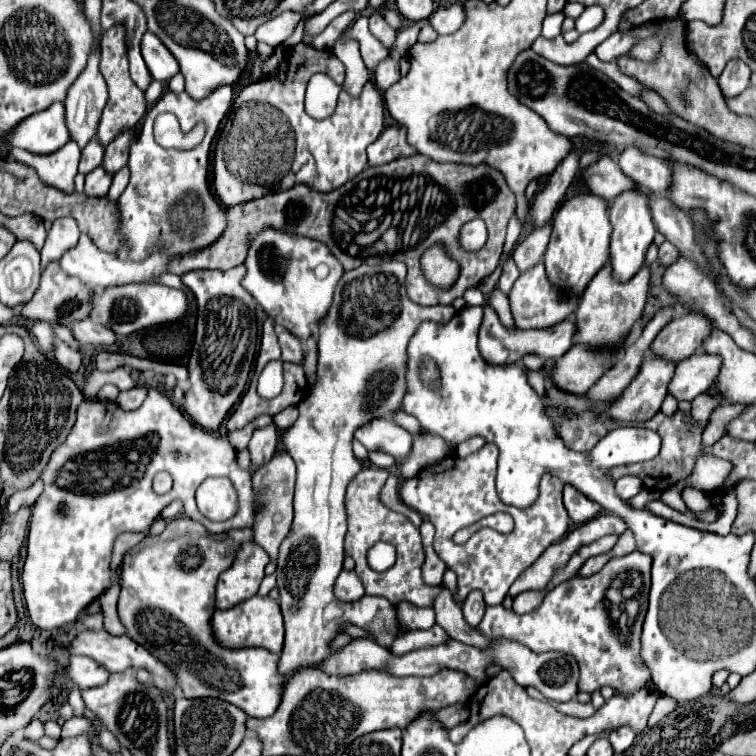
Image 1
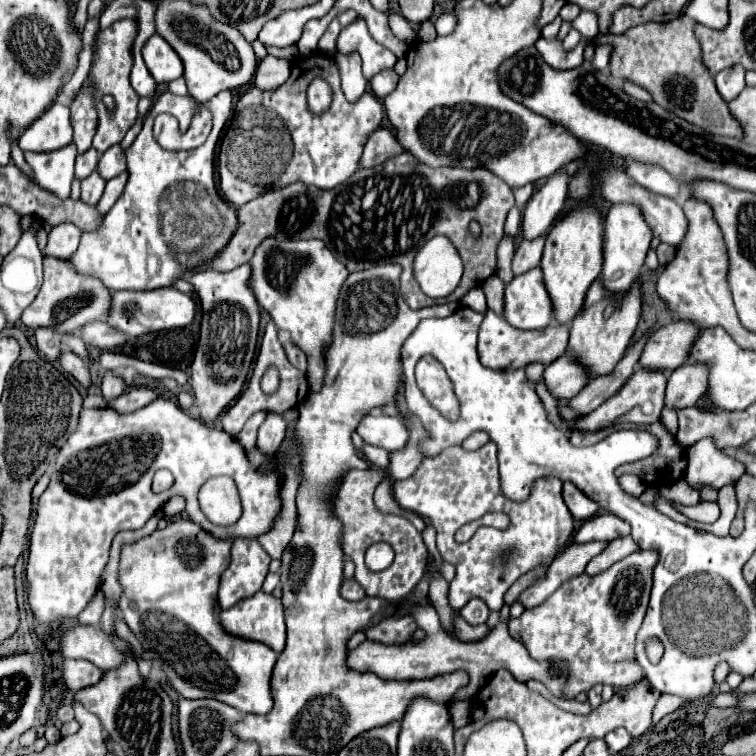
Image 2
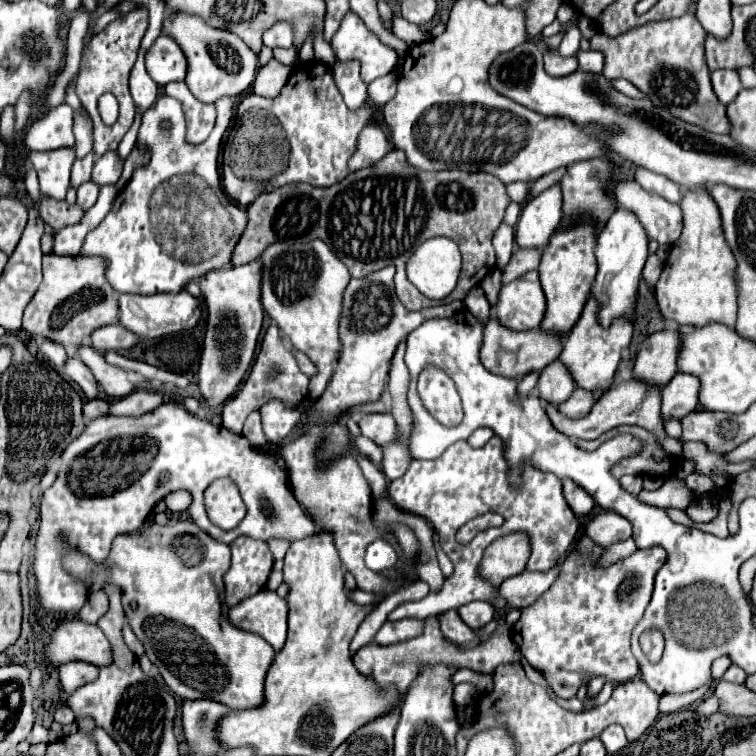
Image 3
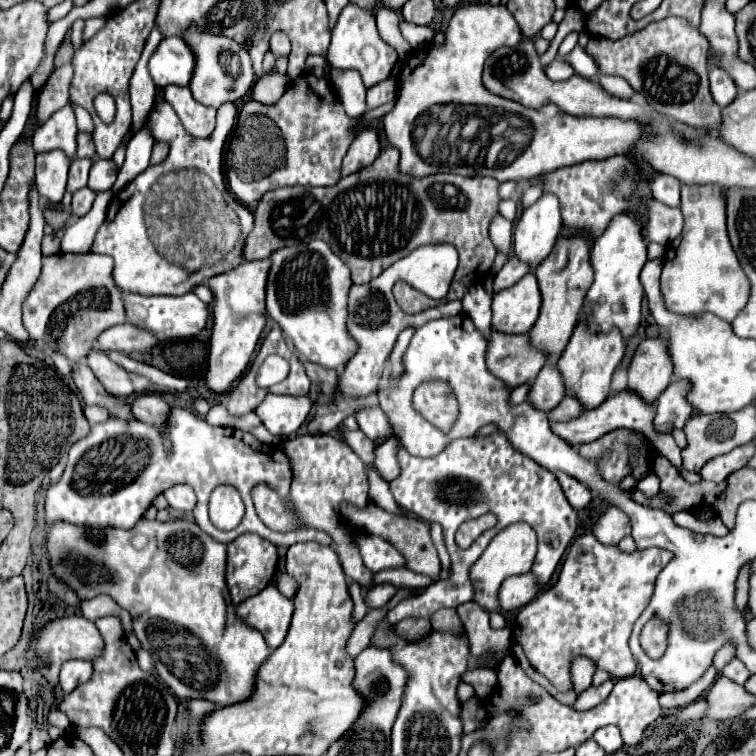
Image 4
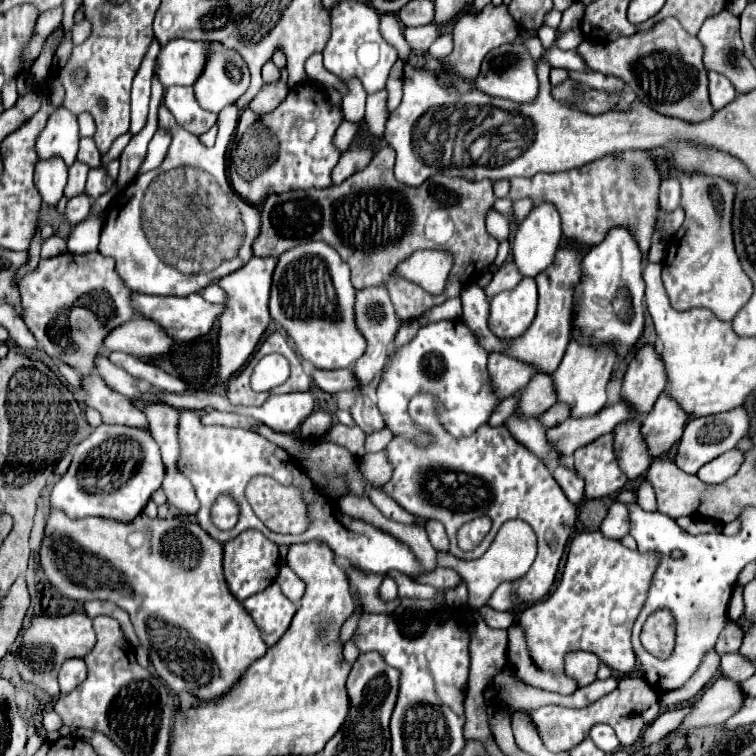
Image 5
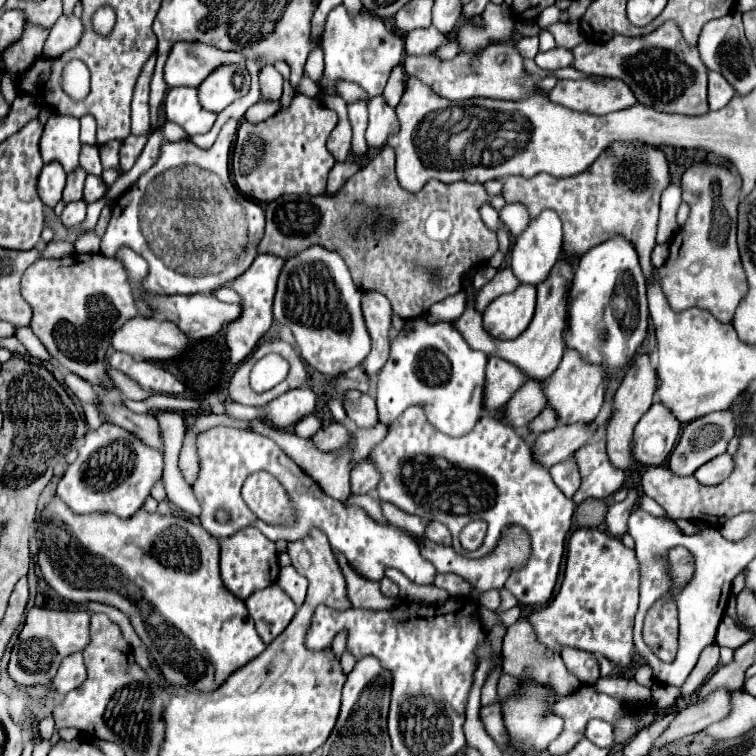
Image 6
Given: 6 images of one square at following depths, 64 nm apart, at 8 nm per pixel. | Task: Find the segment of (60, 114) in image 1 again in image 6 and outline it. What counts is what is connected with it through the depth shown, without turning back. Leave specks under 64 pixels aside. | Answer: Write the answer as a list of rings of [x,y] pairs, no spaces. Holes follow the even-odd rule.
[[[56,112],[50,114],[50,120],[44,128],[42,140],[40,140],[40,152],[44,158],[44,164],[60,162],[62,168],[68,172],[74,172],[80,162],[80,120],[72,116],[60,116]]]

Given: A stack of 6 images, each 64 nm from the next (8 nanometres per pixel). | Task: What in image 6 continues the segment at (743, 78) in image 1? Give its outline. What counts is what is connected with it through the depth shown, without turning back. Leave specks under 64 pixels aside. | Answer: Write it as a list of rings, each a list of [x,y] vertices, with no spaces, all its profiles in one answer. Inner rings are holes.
[[[710,72],[708,76],[708,104],[710,110],[720,110],[724,108],[732,96],[736,94],[736,90],[730,86],[730,82],[720,76],[720,72]]]

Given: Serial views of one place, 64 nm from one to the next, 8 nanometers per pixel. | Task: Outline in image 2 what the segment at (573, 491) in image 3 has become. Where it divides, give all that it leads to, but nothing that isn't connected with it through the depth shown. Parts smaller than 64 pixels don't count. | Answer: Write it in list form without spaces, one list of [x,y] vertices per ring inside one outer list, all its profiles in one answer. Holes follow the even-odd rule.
[[[564,482],[564,502],[576,520],[588,520],[598,512],[598,504],[594,500],[588,500],[584,492],[568,482]]]

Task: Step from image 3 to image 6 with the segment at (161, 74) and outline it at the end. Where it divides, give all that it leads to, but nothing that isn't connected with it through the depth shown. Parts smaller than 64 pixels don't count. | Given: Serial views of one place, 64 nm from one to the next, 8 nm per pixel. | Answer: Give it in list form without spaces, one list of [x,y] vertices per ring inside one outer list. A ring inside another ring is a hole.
[[[174,44],[164,68],[168,86],[194,86],[198,88],[208,74],[224,64],[246,64],[244,56],[236,52],[222,52],[208,44]]]

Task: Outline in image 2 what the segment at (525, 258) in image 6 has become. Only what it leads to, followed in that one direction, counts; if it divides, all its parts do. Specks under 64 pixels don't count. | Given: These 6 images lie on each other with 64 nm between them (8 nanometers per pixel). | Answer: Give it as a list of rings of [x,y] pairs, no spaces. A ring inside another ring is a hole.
[[[558,170],[528,200],[522,214],[522,226],[520,226],[520,236],[524,240],[536,240],[540,236],[546,236],[548,230],[554,226],[554,222],[560,218],[564,200],[568,196],[568,180],[570,176]]]

